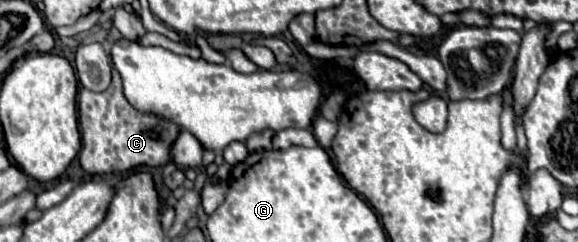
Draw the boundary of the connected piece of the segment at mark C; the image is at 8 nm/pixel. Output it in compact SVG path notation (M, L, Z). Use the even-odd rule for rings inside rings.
M113 70L113 82L105 92L79 92L79 124L83 148L79 162L89 174L123 174L137 166L165 166L171 160L171 148L181 134L181 126L159 114L141 112L129 104L123 94L123 82Z

